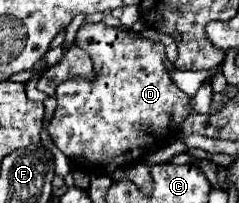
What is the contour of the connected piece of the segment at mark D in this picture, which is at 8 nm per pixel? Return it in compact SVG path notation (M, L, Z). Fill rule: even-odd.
M103 22L83 24L75 38L77 46L89 54L93 60L95 78L91 82L83 78L69 78L61 82L55 90L57 108L49 124L49 134L55 140L57 148L81 170L89 174L109 174L117 170L145 162L157 148L165 146L169 138L179 136L181 122L195 112L193 98L179 90L171 80L171 70L165 66L165 44L141 36L139 32L129 32L123 28L109 28Z

